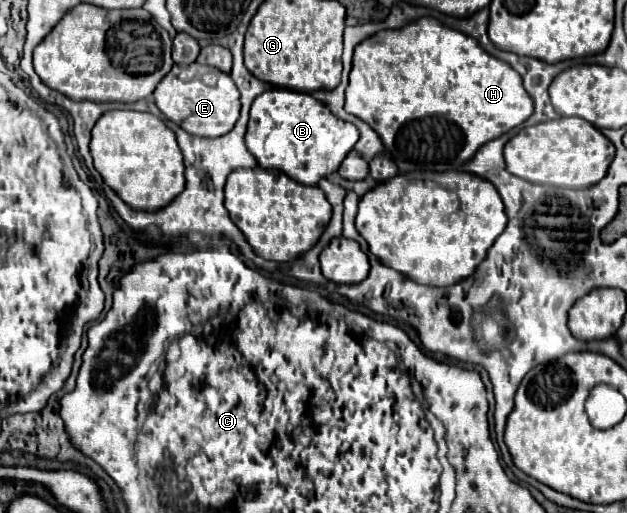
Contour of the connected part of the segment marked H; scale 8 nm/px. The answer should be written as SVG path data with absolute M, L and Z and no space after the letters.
M425 16L425 18L413 20L407 26L397 28L397 30L381 30L381 32L365 38L363 42L359 42L355 46L353 68L351 68L351 74L349 74L349 86L345 90L345 110L349 114L355 114L361 120L365 120L379 134L379 138L383 140L383 146L389 150L393 162L399 166L399 170L403 174L405 172L411 172L411 170L437 170L437 172L443 172L443 170L459 170L461 164L465 164L479 150L479 146L487 144L489 140L499 138L501 134L509 132L517 124L525 122L533 114L533 100L525 92L523 82L521 82L521 76L507 62L503 62L503 60L487 54L475 42L475 38L471 38L471 36L467 36L467 34L463 34L459 30L451 30L451 28L439 24L435 18Z

